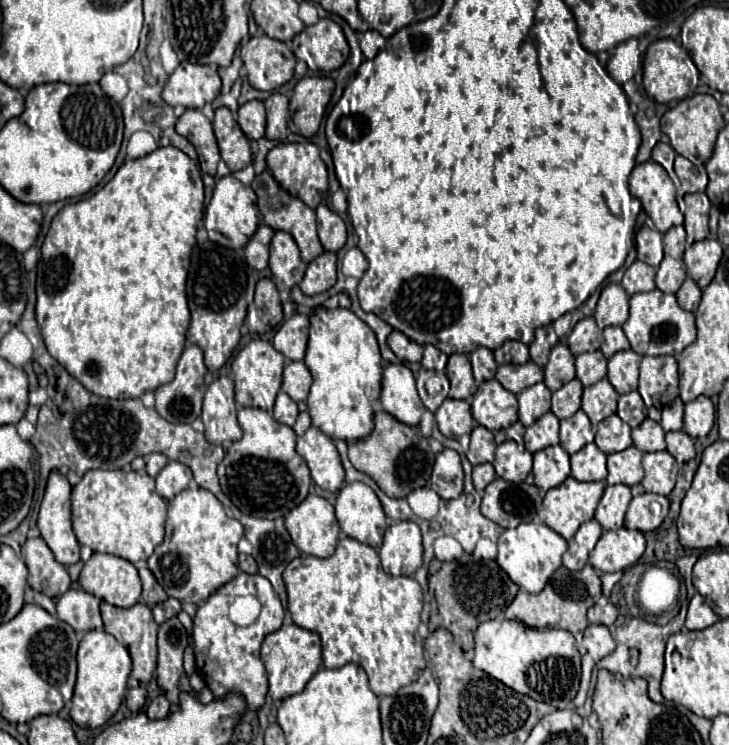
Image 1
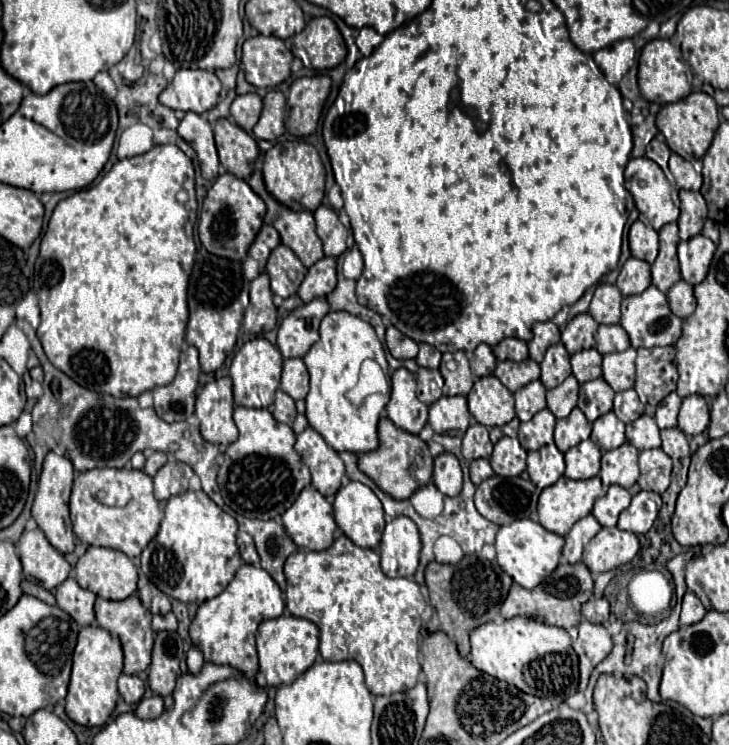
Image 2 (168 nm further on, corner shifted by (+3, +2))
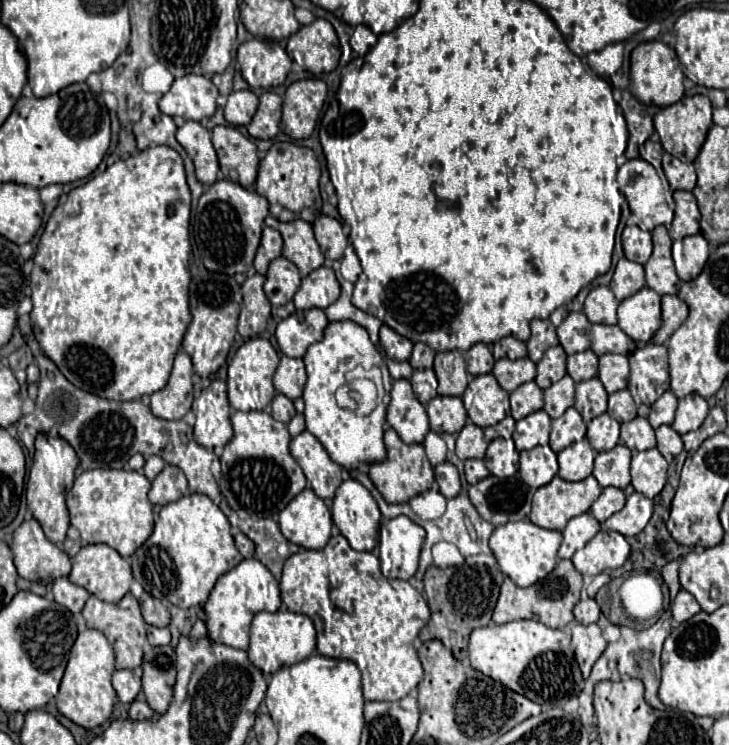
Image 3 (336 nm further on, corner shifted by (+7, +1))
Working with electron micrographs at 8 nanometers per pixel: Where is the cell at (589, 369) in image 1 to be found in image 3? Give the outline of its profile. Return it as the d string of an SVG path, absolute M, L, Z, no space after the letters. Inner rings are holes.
M591 350L571 354L567 358L567 374L575 382L583 382L597 376L597 356Z

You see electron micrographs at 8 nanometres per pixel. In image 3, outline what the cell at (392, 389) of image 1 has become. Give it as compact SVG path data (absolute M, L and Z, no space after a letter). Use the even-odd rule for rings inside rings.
M405 378L393 382L387 422L405 444L421 444L429 430L425 406L415 398L411 384Z

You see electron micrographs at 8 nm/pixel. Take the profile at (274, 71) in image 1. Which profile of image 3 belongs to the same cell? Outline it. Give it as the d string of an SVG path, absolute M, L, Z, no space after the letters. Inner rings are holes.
M259 38L243 42L237 50L236 61L251 88L279 86L291 70L289 54L279 44L273 46Z

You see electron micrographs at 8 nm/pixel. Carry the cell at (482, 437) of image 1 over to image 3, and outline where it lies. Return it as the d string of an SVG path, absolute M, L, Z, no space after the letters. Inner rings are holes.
M467 422L463 430L457 434L457 456L461 460L467 458L483 458L487 450L487 442L483 438L483 428Z

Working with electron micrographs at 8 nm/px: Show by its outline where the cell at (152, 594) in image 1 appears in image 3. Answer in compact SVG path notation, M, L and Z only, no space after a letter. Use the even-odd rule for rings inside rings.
M143 590L143 594L139 596L139 604L141 604L141 612L147 624L153 624L153 626L169 624L169 610L159 600L155 600L149 592Z

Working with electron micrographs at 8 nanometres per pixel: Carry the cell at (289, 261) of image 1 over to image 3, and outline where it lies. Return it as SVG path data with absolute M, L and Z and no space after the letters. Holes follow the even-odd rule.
M279 256L269 264L265 278L267 278L265 294L273 306L281 306L281 304L289 302L301 284L297 266L293 262L289 262L285 256Z

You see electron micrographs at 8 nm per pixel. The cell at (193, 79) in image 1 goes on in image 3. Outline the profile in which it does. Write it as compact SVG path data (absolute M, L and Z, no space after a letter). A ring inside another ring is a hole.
M187 74L177 78L169 92L159 100L159 110L167 116L181 116L185 120L203 120L215 114L219 90L209 76Z

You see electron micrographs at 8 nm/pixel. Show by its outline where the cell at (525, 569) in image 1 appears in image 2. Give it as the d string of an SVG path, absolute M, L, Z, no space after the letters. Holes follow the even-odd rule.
M517 519L515 523L501 527L497 533L497 541L495 541L497 563L507 575L513 577L515 583L519 583L525 589L533 589L559 565L563 543L565 539L561 535L547 531L537 521Z

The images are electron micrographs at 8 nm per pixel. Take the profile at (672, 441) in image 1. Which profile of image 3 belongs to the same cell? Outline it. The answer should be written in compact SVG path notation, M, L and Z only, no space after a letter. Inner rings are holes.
M671 426L657 428L655 432L657 432L657 450L659 450L669 462L683 452L683 440L681 440L681 436L679 436Z

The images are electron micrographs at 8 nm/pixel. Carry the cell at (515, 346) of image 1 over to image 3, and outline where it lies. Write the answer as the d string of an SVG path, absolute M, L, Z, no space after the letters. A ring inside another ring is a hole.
M511 336L493 344L493 358L495 360L501 360L501 358L517 360L517 358L525 358L525 356L527 356L525 344L515 340L515 338L511 338Z

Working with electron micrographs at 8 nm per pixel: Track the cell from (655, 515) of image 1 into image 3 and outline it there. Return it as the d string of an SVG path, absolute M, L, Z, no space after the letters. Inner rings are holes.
M635 492L627 498L625 508L619 510L617 514L613 514L605 522L605 526L609 530L615 530L615 532L627 536L627 538L637 536L651 520L651 514L653 514L653 500Z

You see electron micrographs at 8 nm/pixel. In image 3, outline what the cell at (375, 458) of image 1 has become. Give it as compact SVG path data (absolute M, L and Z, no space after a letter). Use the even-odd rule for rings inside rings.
M387 428L385 430L385 448L387 448L387 458L381 462L369 464L369 478L387 502L391 502L391 504L407 502L407 500L411 500L411 496L417 496L419 492L425 492L427 488L431 488L433 466L427 460L425 448L421 444L405 444L393 428Z

